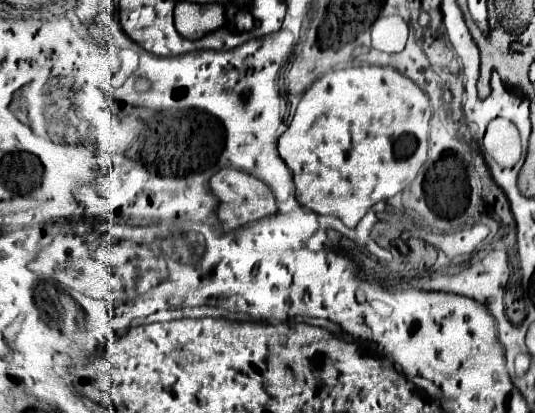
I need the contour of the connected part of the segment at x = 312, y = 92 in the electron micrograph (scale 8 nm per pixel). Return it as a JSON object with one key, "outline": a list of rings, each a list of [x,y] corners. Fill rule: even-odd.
{"outline":[[[363,65],[323,75],[305,91],[293,121],[279,137],[279,155],[293,171],[297,201],[313,213],[331,213],[341,217],[347,227],[355,227],[367,209],[377,201],[397,195],[415,179],[427,159],[429,119],[431,107],[427,95],[393,67]]]}

